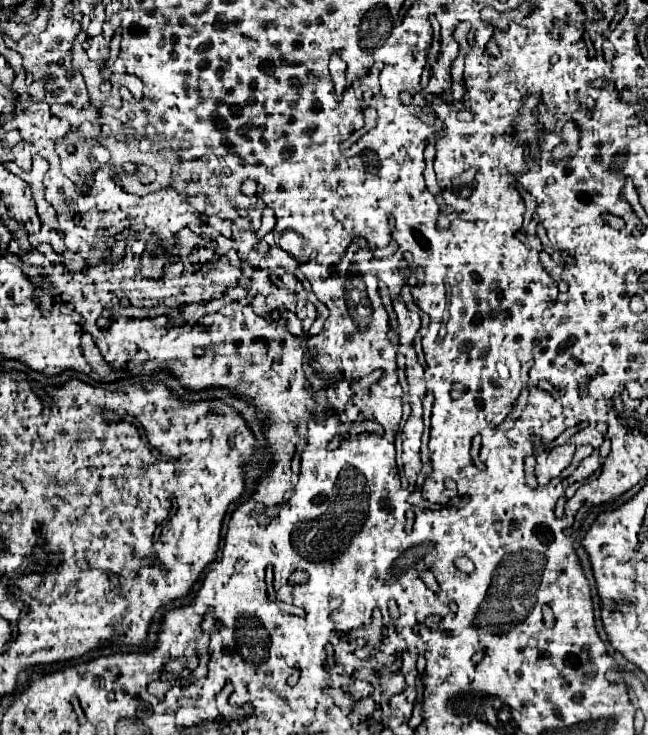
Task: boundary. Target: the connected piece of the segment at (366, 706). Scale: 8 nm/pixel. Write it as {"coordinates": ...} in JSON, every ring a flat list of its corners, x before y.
{"coordinates":[[371,696,361,700,358,704,354,704,353,710,363,716,369,716,376,709,376,703]]}

